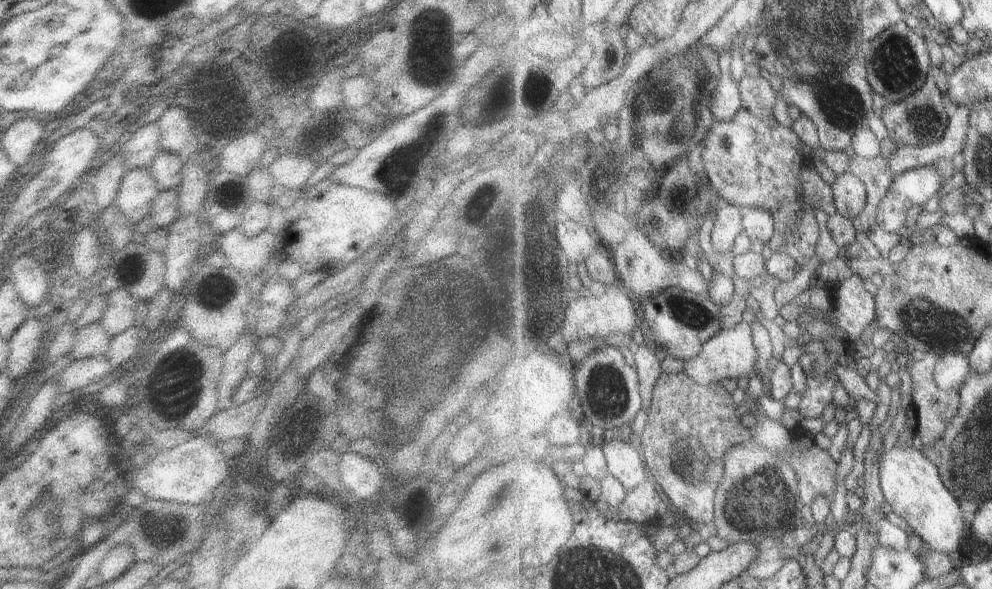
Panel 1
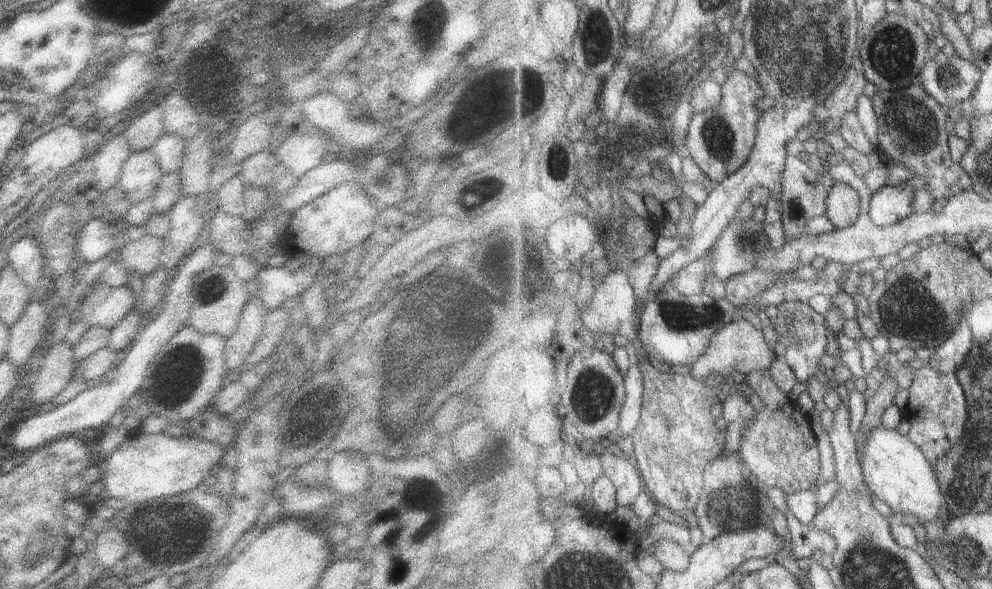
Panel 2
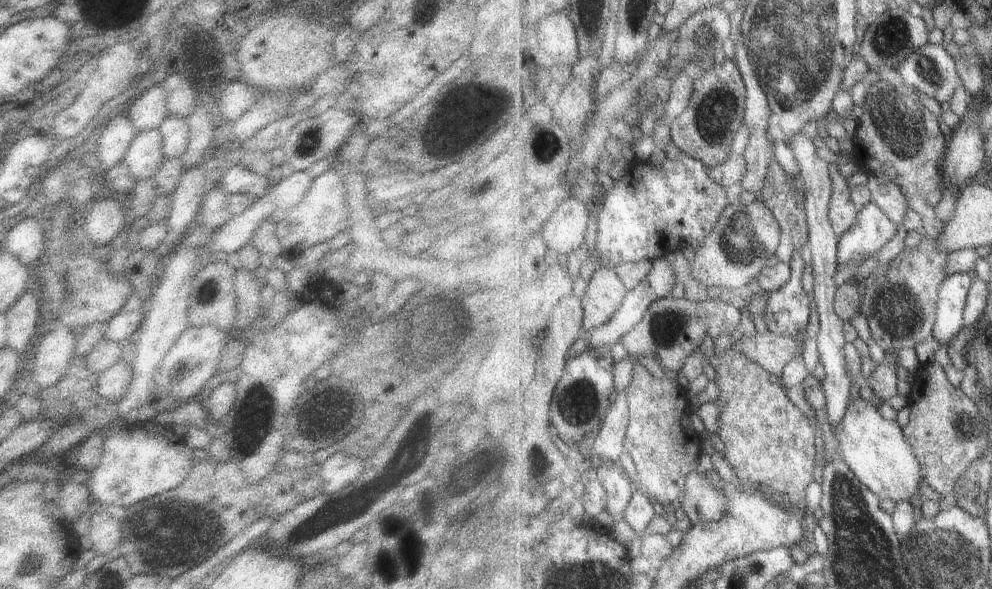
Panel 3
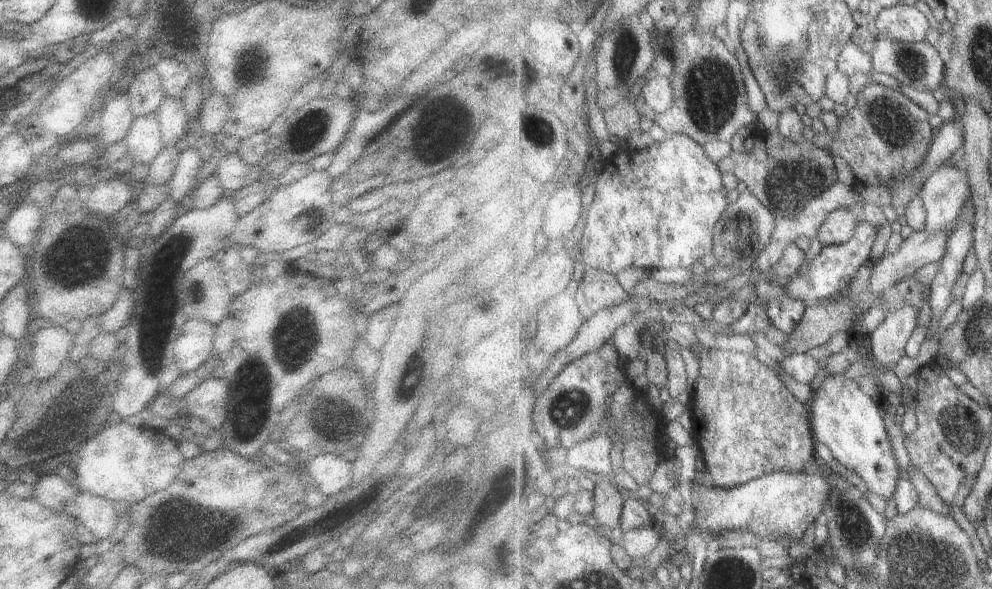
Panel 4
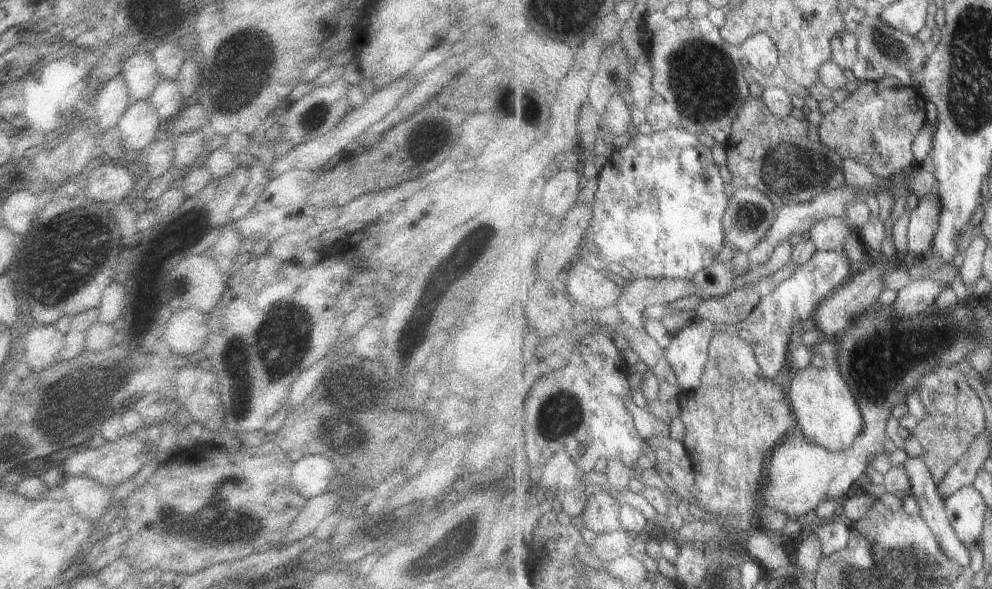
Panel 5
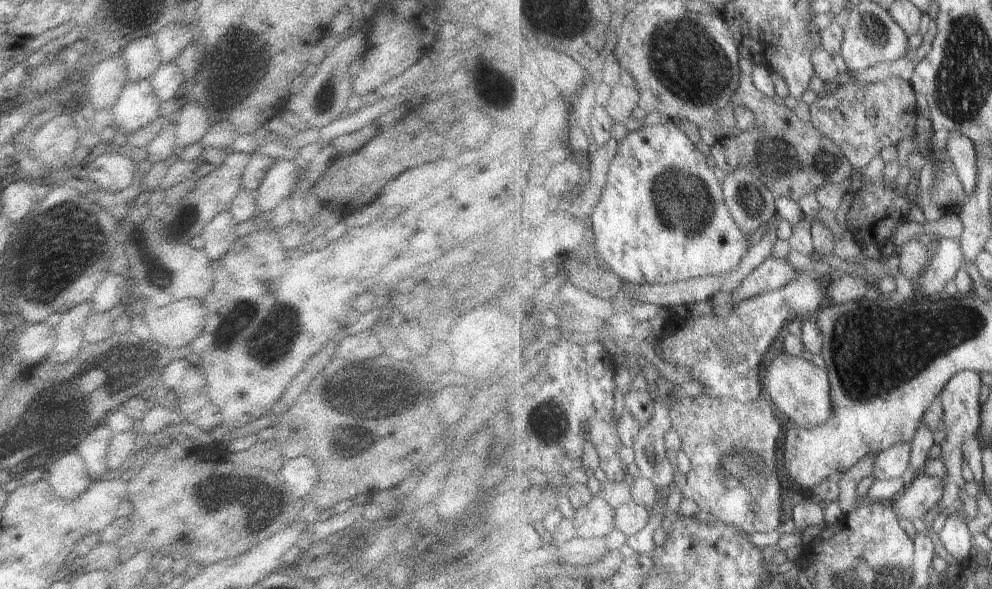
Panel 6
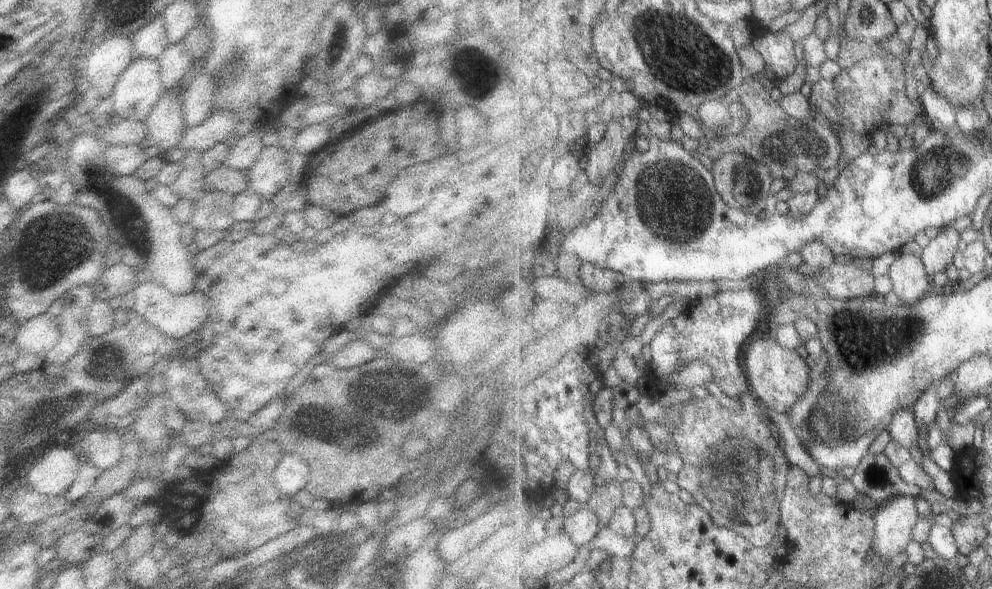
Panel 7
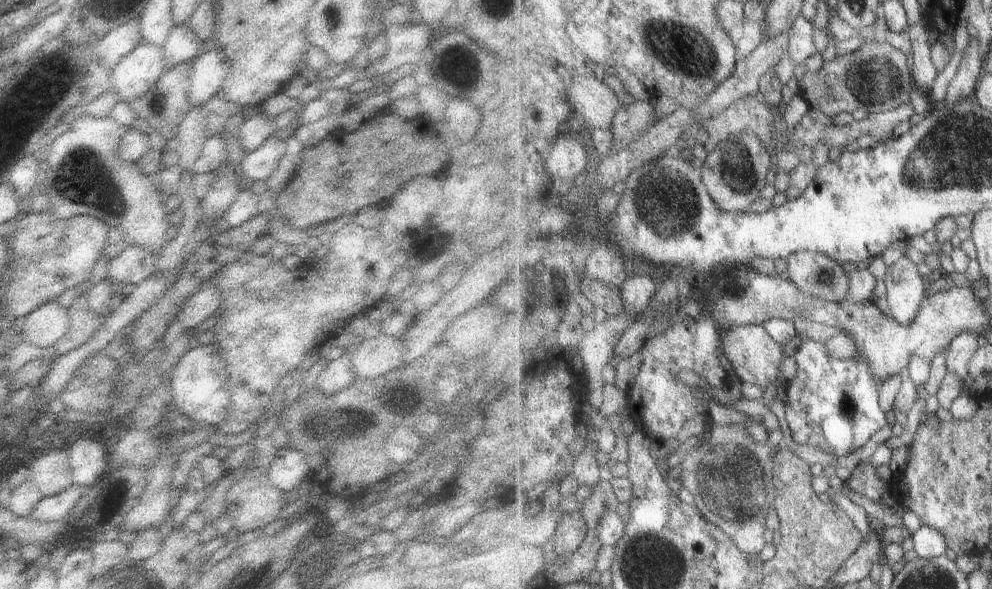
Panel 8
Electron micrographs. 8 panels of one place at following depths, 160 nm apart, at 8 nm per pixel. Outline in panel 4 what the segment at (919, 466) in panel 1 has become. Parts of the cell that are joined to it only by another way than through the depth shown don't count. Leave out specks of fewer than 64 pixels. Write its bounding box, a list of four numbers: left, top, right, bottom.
[808,374,904,499]

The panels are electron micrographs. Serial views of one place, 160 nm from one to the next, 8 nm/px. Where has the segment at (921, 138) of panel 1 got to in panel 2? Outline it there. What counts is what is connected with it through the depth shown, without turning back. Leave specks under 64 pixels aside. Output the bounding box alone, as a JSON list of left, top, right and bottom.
[871,86,973,206]

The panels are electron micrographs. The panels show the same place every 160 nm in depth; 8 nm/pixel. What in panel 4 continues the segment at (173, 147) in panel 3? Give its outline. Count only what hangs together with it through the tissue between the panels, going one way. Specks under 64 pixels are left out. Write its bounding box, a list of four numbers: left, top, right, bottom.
[156,95,191,147]

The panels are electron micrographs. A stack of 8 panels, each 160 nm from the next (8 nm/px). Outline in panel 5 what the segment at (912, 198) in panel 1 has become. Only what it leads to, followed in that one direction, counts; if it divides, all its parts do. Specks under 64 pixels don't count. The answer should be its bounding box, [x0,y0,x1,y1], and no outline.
[665,251,855,393]

